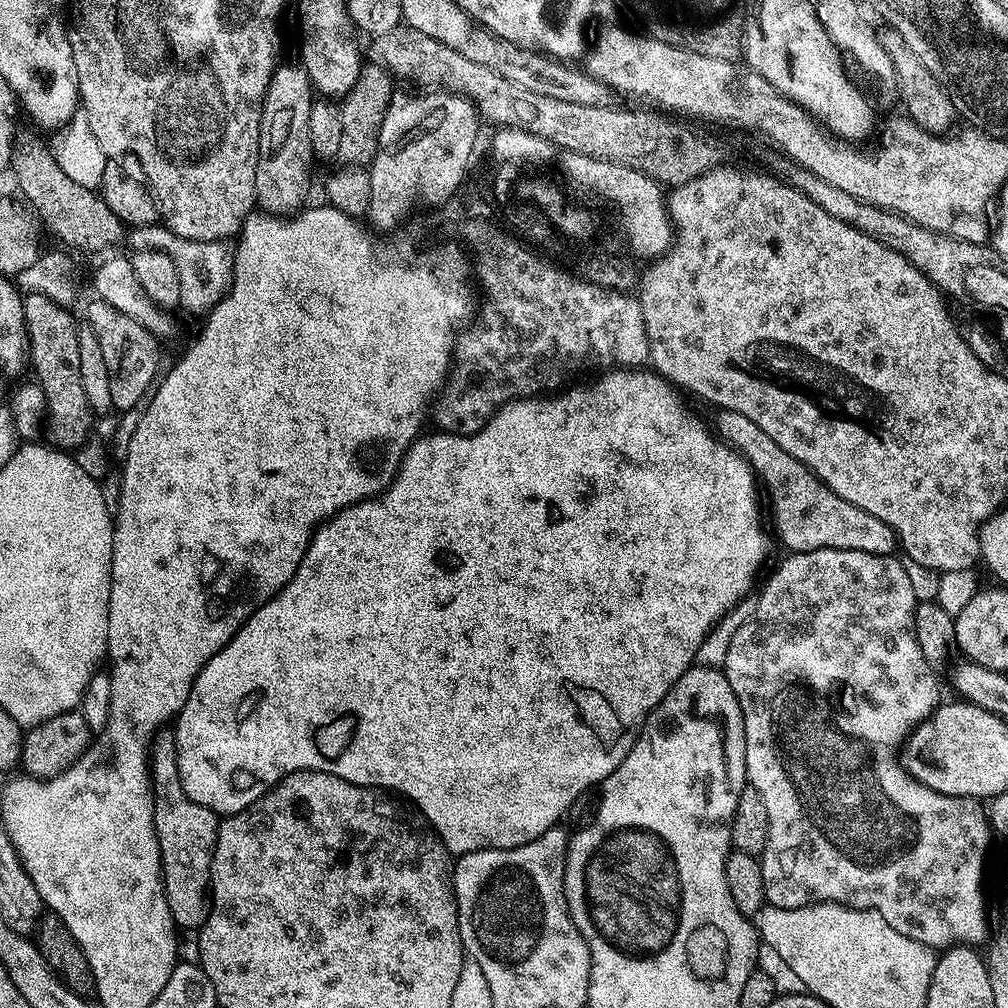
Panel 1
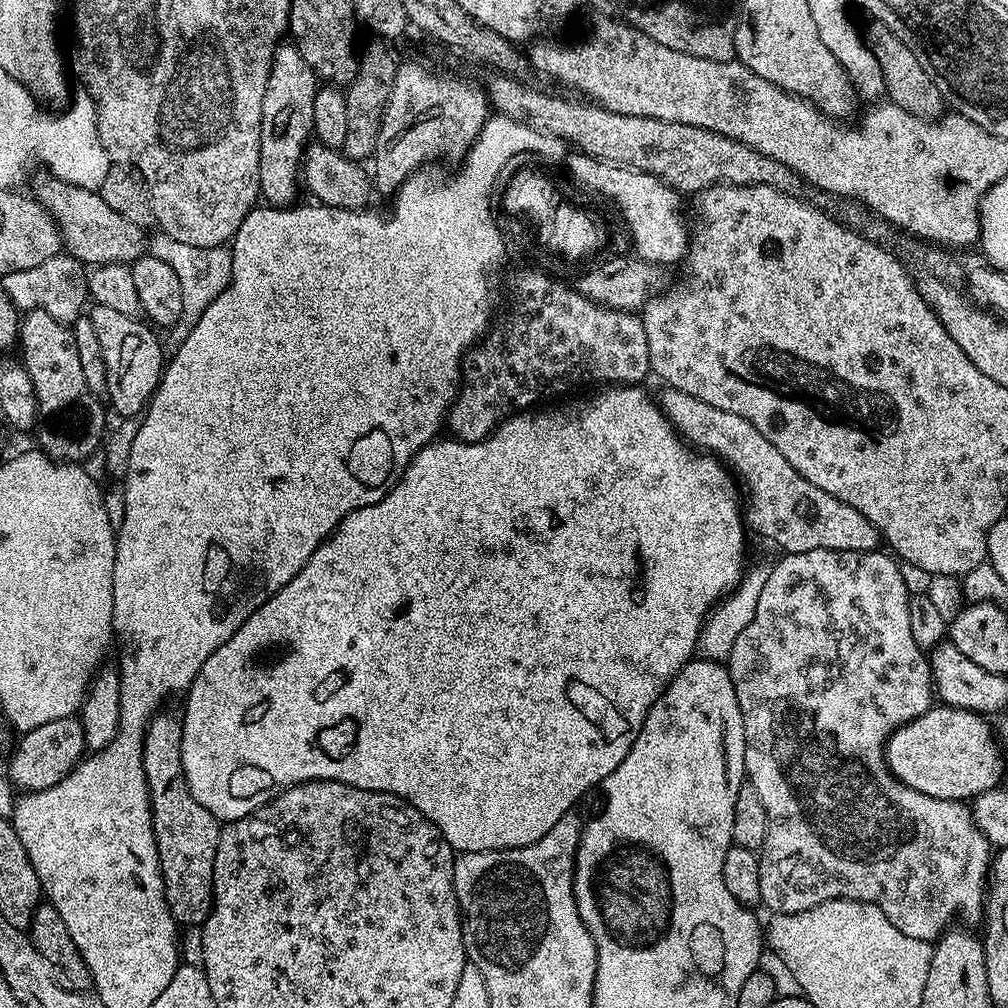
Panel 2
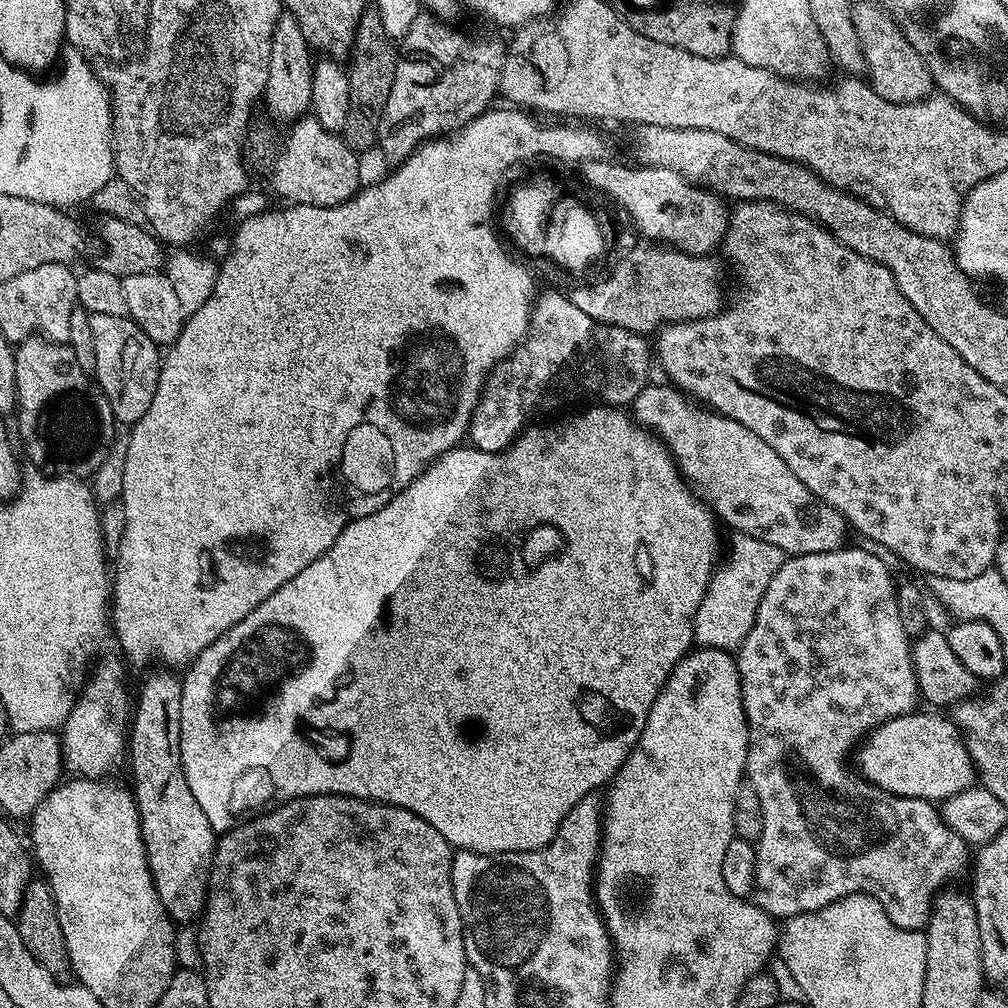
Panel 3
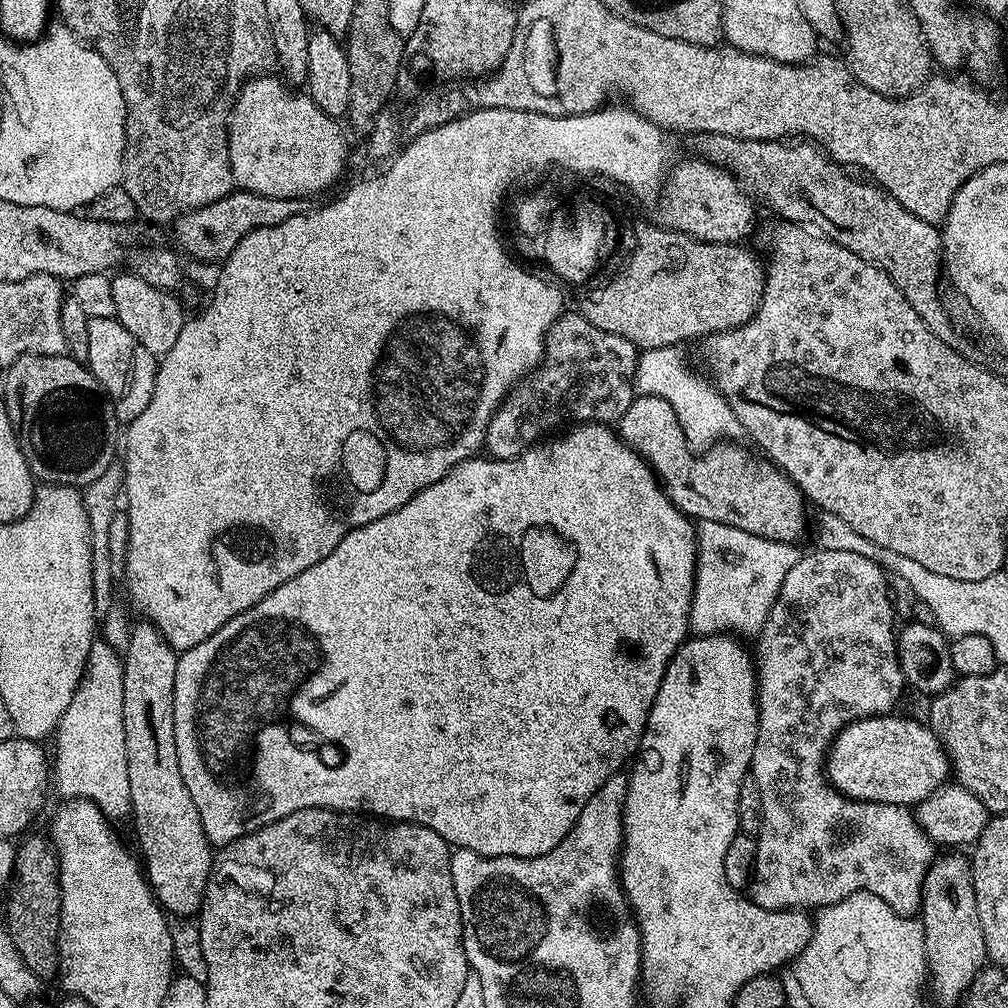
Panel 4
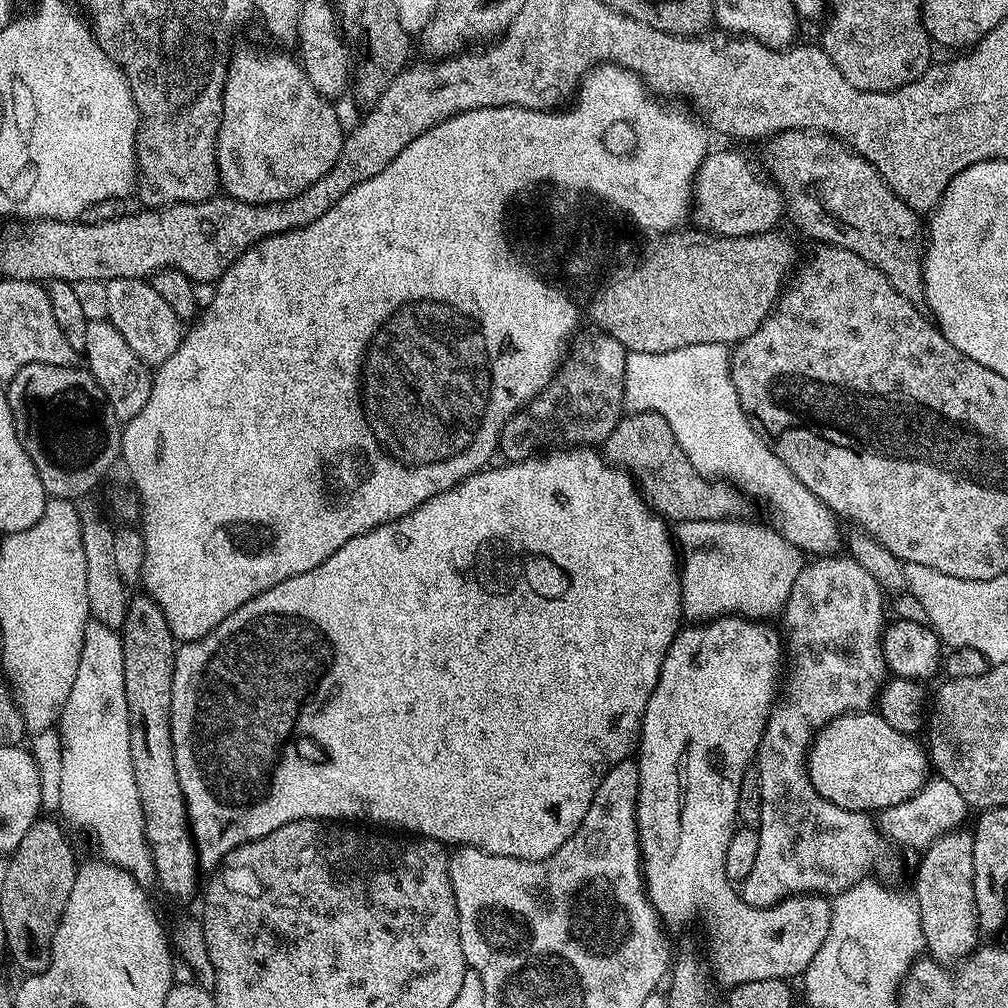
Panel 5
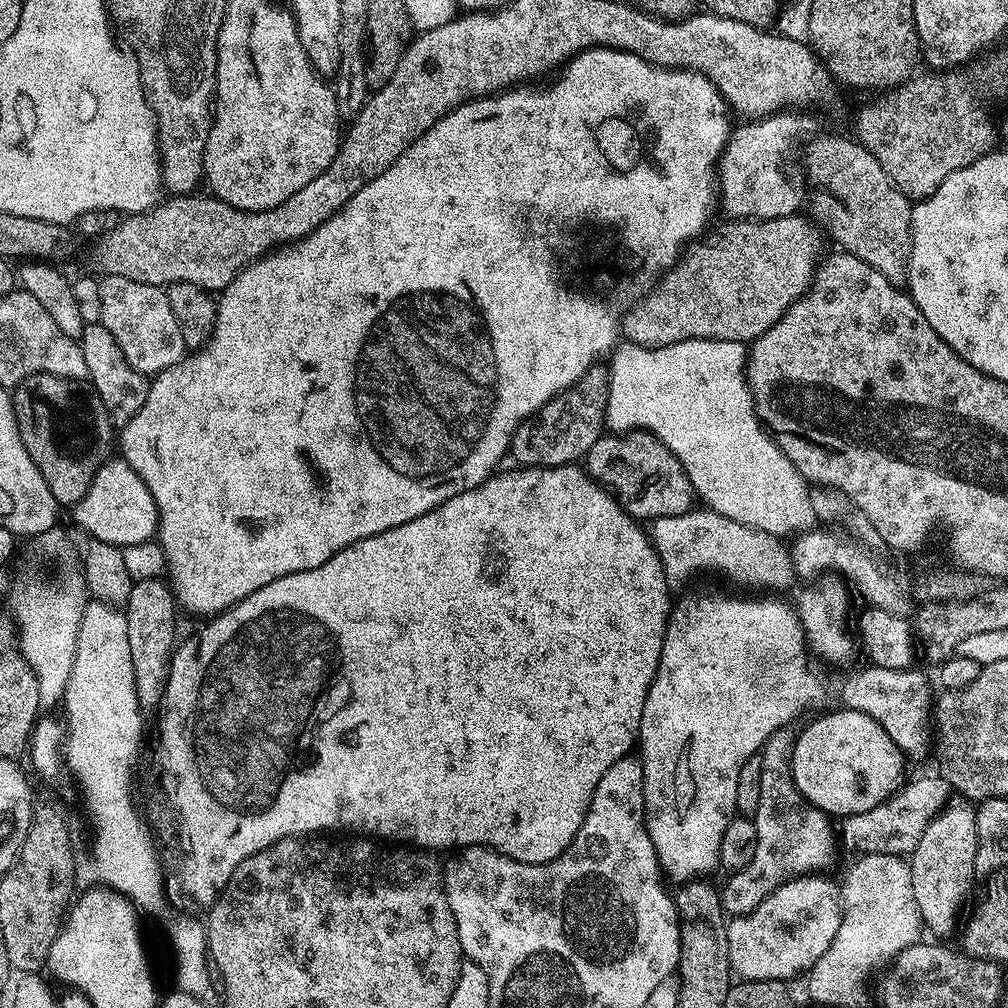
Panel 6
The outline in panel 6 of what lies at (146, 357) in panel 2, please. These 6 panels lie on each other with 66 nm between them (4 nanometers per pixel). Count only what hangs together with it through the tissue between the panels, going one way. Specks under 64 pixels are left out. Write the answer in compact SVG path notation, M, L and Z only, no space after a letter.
M85 324L78 347L82 350L82 358L86 358L86 370L88 371L88 380L97 396L100 397L102 406L106 406L108 416L113 425L123 426L142 410L142 402L146 402L148 393L149 377L144 376L130 362L126 362L126 354L114 342L114 334L106 330L106 326L99 324Z

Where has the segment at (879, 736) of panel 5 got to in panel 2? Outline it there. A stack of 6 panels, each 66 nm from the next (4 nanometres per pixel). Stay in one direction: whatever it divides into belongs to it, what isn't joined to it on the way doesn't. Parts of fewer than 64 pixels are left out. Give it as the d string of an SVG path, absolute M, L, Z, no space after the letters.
M933 706L926 714L914 718L908 724L903 724L888 740L888 747L884 749L884 758L888 761L888 769L906 786L918 790L922 794L930 794L930 798L943 800L971 801L1001 782L1000 775L1004 772L1004 760L1000 757L1002 751L994 728L987 724L985 717L979 712L950 708L947 706Z

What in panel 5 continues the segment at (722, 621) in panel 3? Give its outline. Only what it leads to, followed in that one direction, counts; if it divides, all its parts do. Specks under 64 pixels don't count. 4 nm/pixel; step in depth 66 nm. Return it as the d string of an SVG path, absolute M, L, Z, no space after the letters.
M744 519L682 520L675 525L680 607L685 621L742 616L764 622L772 618L768 616L783 613L786 598L790 598L790 586L804 569L805 553L767 523L751 524Z

